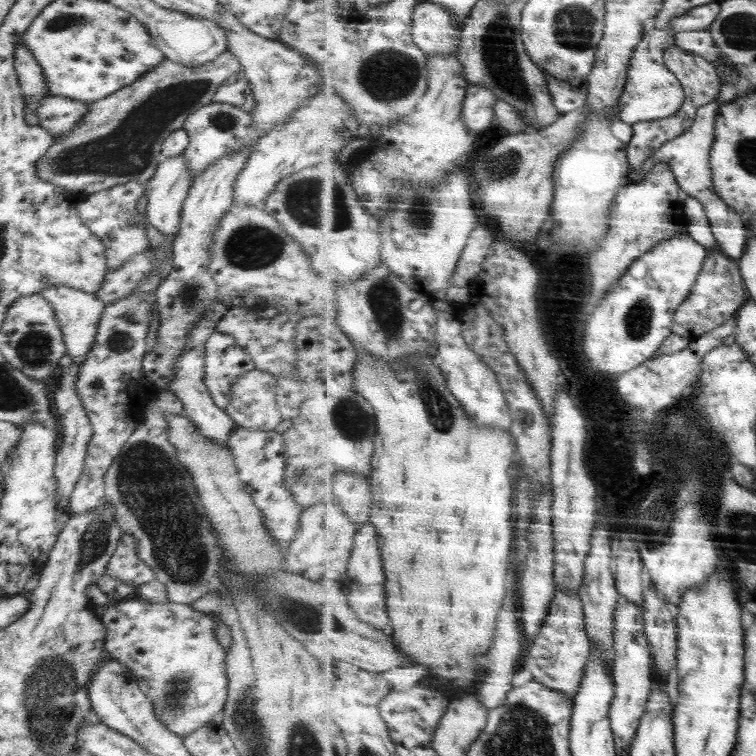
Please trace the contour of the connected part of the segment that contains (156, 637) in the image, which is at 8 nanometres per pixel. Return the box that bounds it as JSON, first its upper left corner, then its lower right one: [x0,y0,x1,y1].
[101,596,227,738]

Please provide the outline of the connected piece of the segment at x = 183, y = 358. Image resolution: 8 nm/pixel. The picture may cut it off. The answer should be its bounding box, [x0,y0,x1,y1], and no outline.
[169,301,236,446]

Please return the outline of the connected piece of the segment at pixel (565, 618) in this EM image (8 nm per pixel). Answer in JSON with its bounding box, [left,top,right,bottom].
[522,587,593,699]

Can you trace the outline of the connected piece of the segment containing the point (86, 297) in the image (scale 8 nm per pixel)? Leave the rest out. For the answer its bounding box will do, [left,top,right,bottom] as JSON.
[41,284,105,366]

